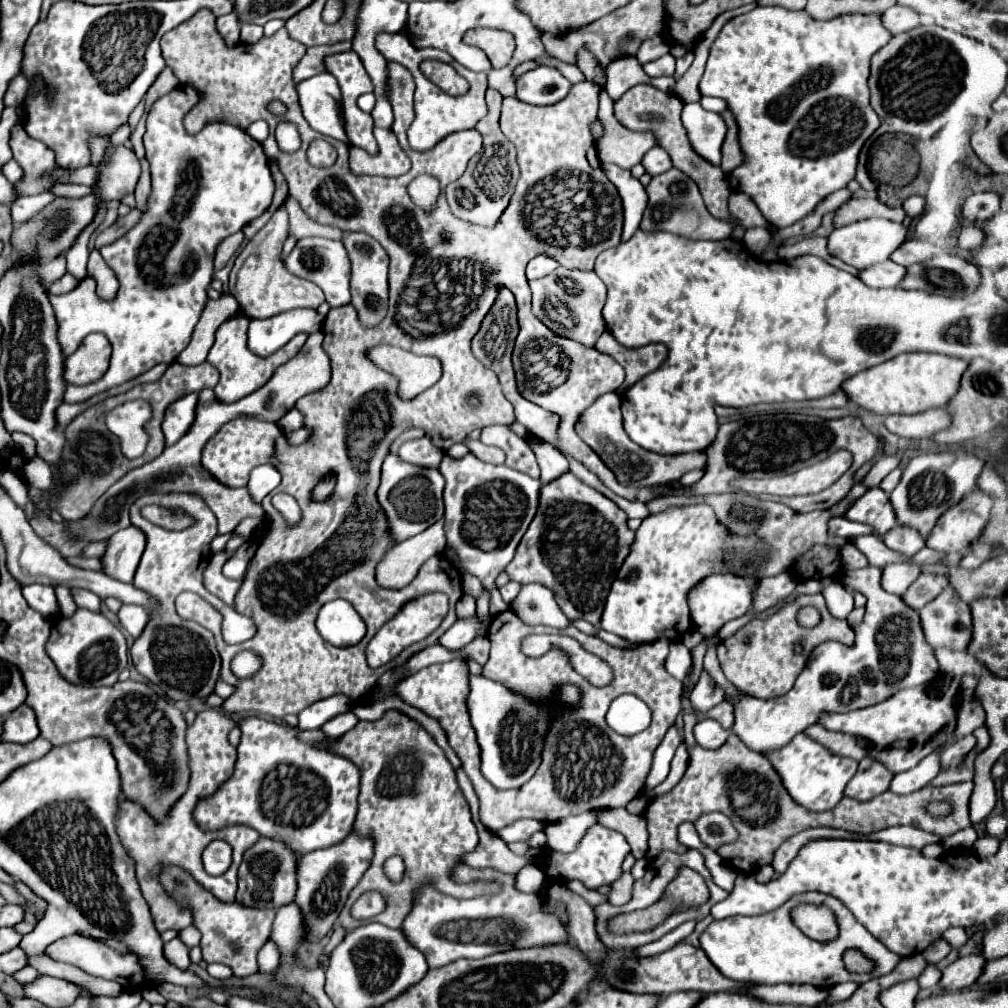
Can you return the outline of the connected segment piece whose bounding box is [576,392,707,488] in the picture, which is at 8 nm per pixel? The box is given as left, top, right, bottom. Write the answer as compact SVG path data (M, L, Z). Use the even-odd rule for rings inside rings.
M612 392L602 394L590 408L586 408L586 412L582 412L582 416L576 422L578 436L616 474L620 484L634 486L634 488L668 484L668 482L676 482L688 470L702 469L705 466L707 458L704 452L686 452L686 454L678 454L678 456L666 456L666 454L656 454L656 452L644 450L638 444L634 444L622 428L620 404L622 404L622 398L618 394L612 394Z

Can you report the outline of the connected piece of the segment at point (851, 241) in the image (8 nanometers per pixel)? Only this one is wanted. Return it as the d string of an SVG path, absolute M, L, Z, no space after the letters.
M870 218L862 222L854 222L842 228L836 228L828 236L828 252L842 262L854 266L856 270L862 270L866 266L872 266L876 262L888 260L888 256L906 240L906 228L902 224L884 220L884 218Z

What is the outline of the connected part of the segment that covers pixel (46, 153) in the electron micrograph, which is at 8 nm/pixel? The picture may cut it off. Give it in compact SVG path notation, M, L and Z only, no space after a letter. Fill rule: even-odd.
M16 124L12 128L10 148L12 148L14 160L23 169L27 182L32 182L33 180L35 182L27 183L27 195L32 196L47 192L55 181L46 179L43 174L46 170L56 168L54 152L46 144L30 138L20 124Z

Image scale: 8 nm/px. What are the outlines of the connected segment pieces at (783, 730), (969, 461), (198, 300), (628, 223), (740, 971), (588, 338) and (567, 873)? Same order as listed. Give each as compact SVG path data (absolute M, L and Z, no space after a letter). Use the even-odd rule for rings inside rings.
M874 566L842 572L842 584L868 598L864 620L856 626L854 644L844 646L840 642L826 642L814 648L806 668L796 678L794 688L784 696L772 700L747 694L726 696L734 706L735 720L728 730L730 734L736 734L748 748L766 752L768 748L780 748L790 742L806 726L814 724L820 712L852 712L868 708L888 700L902 688L914 688L938 676L938 662L924 642L918 614L898 596L882 590L880 574L882 570Z
M926 452L914 456L902 472L900 484L892 490L890 500L900 526L914 528L924 540L930 536L930 528L938 522L942 512L948 512L958 500L966 498L978 488L978 476L984 462L972 452Z
M178 86L170 94L156 100L148 112L144 146L152 172L152 192L148 196L146 210L132 230L128 230L110 246L100 248L104 262L114 270L120 282L116 298L112 302L98 298L96 282L92 278L80 280L80 284L70 294L48 294L58 320L58 342L62 344L64 356L70 356L80 346L80 340L90 332L102 332L112 344L110 368L104 378L86 386L67 386L64 402L68 404L82 402L98 392L120 386L154 368L156 364L172 364L176 356L188 346L190 334L208 300L206 290L212 282L212 260L216 246L226 236L238 232L244 224L258 218L272 202L274 182L262 144L248 136L246 130L224 122L210 122L202 128L202 132L188 134L182 120L196 102L198 92L194 88Z
M604 164L602 170L606 172L606 178L616 186L616 190L622 198L622 206L624 206L624 234L622 234L622 240L628 240L640 226L640 220L642 220L642 214L644 214L646 190L630 174L630 170L620 170L614 164Z
M804 892L792 896L778 910L760 914L760 916L734 916L724 920L714 920L706 932L700 936L700 946L704 948L710 962L730 980L736 982L758 982L758 984L812 984L816 988L832 988L840 982L868 982L872 978L890 974L894 966L900 962L900 956L890 952L880 940L876 940L854 914L834 896L826 896L822 892ZM802 900L810 900L810 904L826 904L834 908L838 916L838 940L830 944L818 944L808 936L802 936L794 922L790 920L790 908L794 904L802 904ZM846 948L860 948L868 958L876 962L876 970L870 974L850 974L844 968L842 954Z
M558 266L552 274L532 280L532 312L546 324L554 334L562 338L572 338L584 346L594 346L598 336L606 330L602 320L602 308L606 302L606 286L594 272L566 270Z
M594 824L590 832L582 838L582 844L570 854L558 854L552 850L542 850L540 856L540 868L542 872L552 880L582 880L588 888L598 888L602 884L614 882L622 874L622 862L624 856L630 852L630 846L626 844L626 838L620 832L614 832L610 828L604 828L600 824Z

